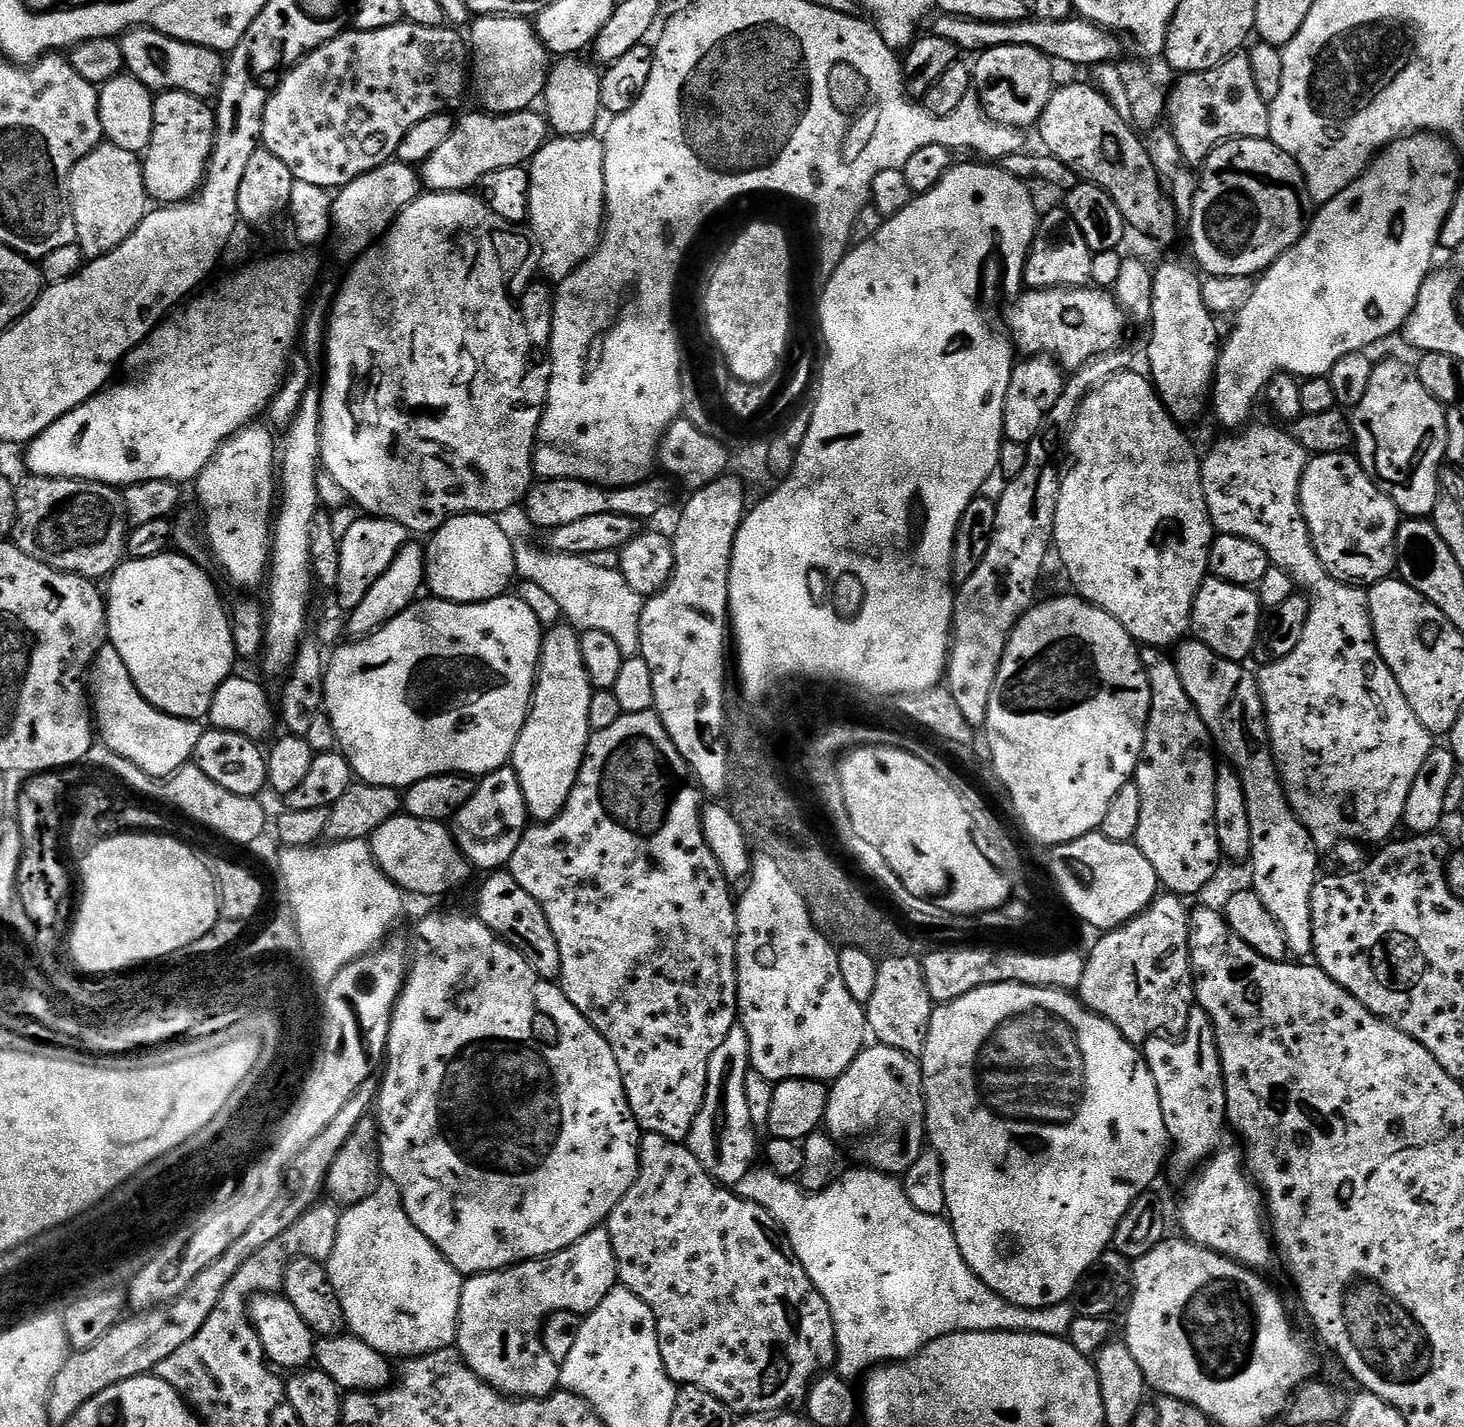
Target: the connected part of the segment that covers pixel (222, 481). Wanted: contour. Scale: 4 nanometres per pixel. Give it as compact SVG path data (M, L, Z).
M253 422L246 428L240 428L220 447L214 454L214 458L210 458L210 462L200 472L198 479L195 481L194 487L200 495L200 504L204 507L204 524L202 520L202 536L206 541L207 551L212 552L212 556L216 559L216 564L237 584L240 588L252 588L255 584L263 585L266 580L266 573L270 568L270 557L272 554L272 533L274 531L274 509L278 504L278 440L272 437L272 432L268 428L263 428L260 422Z

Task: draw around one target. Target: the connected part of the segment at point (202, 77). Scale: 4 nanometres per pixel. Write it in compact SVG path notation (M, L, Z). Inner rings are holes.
M134 28L119 37L124 55L124 67L127 75L133 76L138 82L142 82L153 93L178 91L186 94L194 94L201 98L212 98L219 93L220 84L224 80L226 60L221 53L212 48L203 48L197 44L183 44L181 40L170 38L161 32L155 32L153 28Z

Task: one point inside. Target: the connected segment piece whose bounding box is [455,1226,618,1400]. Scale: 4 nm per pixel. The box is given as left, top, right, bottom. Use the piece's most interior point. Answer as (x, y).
(502, 1313)

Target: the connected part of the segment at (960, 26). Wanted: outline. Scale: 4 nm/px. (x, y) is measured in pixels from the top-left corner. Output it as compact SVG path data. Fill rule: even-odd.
M937 15L934 35L946 38L946 42L954 42L954 46L961 53L972 52L979 54L986 50L994 50L998 46L1030 46L1038 50L1049 60L1064 64L1077 64L1084 70L1091 69L1094 64L1101 64L1107 60L1116 62L1120 56L1119 35L1113 34L1106 28L1099 28L1088 20L1069 18L1058 22L1046 22L1035 18L1022 20L975 20L969 16Z

